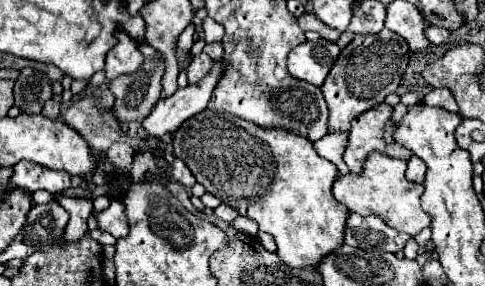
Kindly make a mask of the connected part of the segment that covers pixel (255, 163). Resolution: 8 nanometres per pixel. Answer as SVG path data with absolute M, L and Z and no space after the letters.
M204 109L202 113L184 121L182 127L174 133L174 155L188 165L196 181L202 183L208 193L234 207L238 215L256 221L260 231L270 233L278 245L278 257L288 267L316 267L326 255L330 255L330 251L336 251L342 245L350 211L348 207L342 207L342 203L338 203L332 195L338 169L334 163L320 157L306 137L284 129L262 129L230 113L214 113Z

